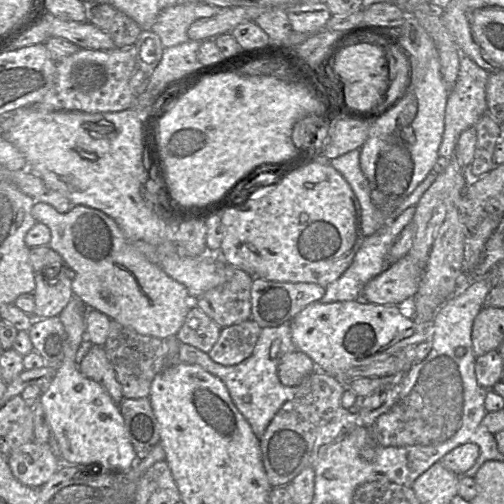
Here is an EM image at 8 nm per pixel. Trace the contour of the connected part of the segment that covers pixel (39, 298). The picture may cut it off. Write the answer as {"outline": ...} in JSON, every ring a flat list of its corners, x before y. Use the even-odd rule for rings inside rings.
{"outline":[[62,265,57,274,58,280,49,284,42,274,35,273,34,295,34,319,46,319,59,316,64,308,74,297,72,281,75,277,74,271,67,265]]}

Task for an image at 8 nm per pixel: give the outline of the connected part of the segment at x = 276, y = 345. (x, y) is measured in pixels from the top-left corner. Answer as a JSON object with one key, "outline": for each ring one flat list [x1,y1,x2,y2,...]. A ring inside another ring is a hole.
{"outline":[[286,322,276,327,262,328,252,355,237,365,218,364,208,353,181,342,178,362,198,365,218,377,227,387,236,408,250,424,255,436,260,439,275,414,285,402,293,398,297,390,296,386,283,385,277,374,277,365,281,357,296,350,298,349,292,342,290,323]]}

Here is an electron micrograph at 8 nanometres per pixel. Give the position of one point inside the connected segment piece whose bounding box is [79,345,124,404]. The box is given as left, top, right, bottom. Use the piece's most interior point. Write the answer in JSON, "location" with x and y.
{"location":[95,365]}

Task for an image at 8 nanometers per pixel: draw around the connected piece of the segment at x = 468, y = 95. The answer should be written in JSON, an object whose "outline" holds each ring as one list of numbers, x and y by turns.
{"outline":[[461,56,458,77,450,89,445,110,445,126,442,142,438,150,441,157,450,158,455,151,461,133,469,127,475,126,479,119,488,113,486,100,486,84,490,73,481,68,468,56]]}

